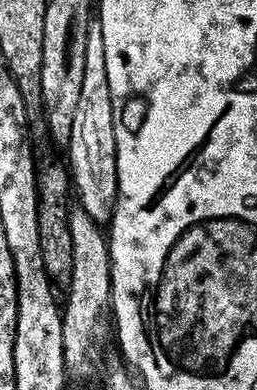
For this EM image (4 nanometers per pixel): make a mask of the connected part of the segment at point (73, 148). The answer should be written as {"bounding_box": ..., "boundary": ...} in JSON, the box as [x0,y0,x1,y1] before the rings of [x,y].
{"bounding_box":[67,25,117,224],"boundary":[[[90,25],[89,35],[87,36],[87,50],[83,52],[83,85],[80,86],[79,101],[75,107],[75,117],[71,124],[71,136],[69,137],[69,145],[67,147],[67,167],[71,175],[71,186],[75,191],[75,198],[79,201],[80,209],[87,212],[87,216],[91,216],[91,220],[95,220],[98,224],[108,223],[109,219],[113,217],[113,209],[117,203],[117,153],[115,152],[115,120],[113,119],[113,109],[111,108],[111,90],[107,88],[107,60],[103,56],[103,36],[101,35],[100,25]]]}

